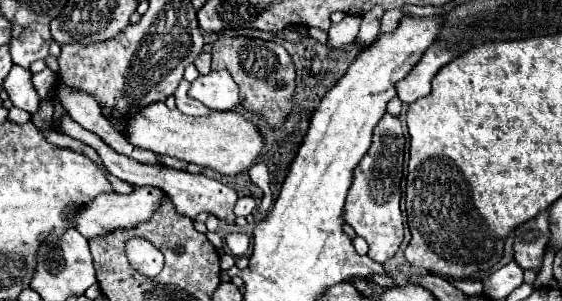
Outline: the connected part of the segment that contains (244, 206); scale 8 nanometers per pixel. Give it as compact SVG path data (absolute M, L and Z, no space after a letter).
M241 196L235 204L235 214L237 216L249 216L257 208L257 200L253 196Z

